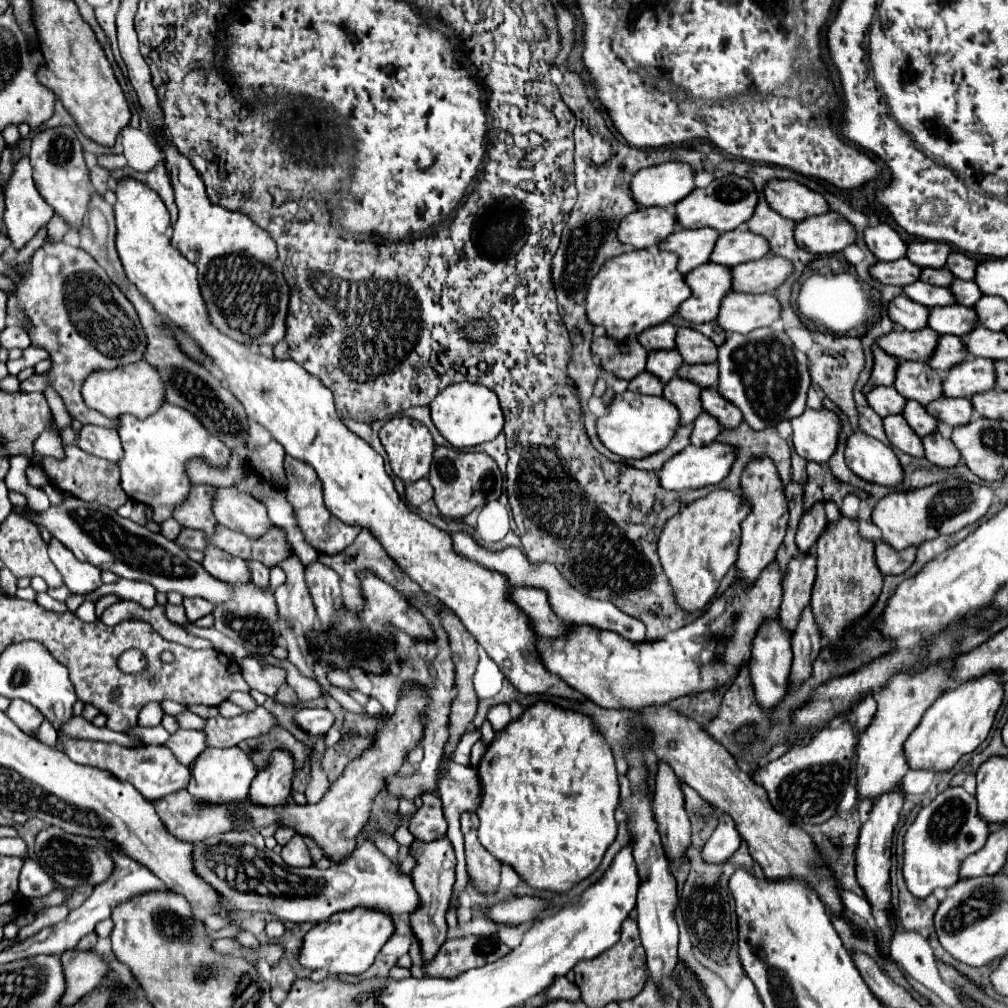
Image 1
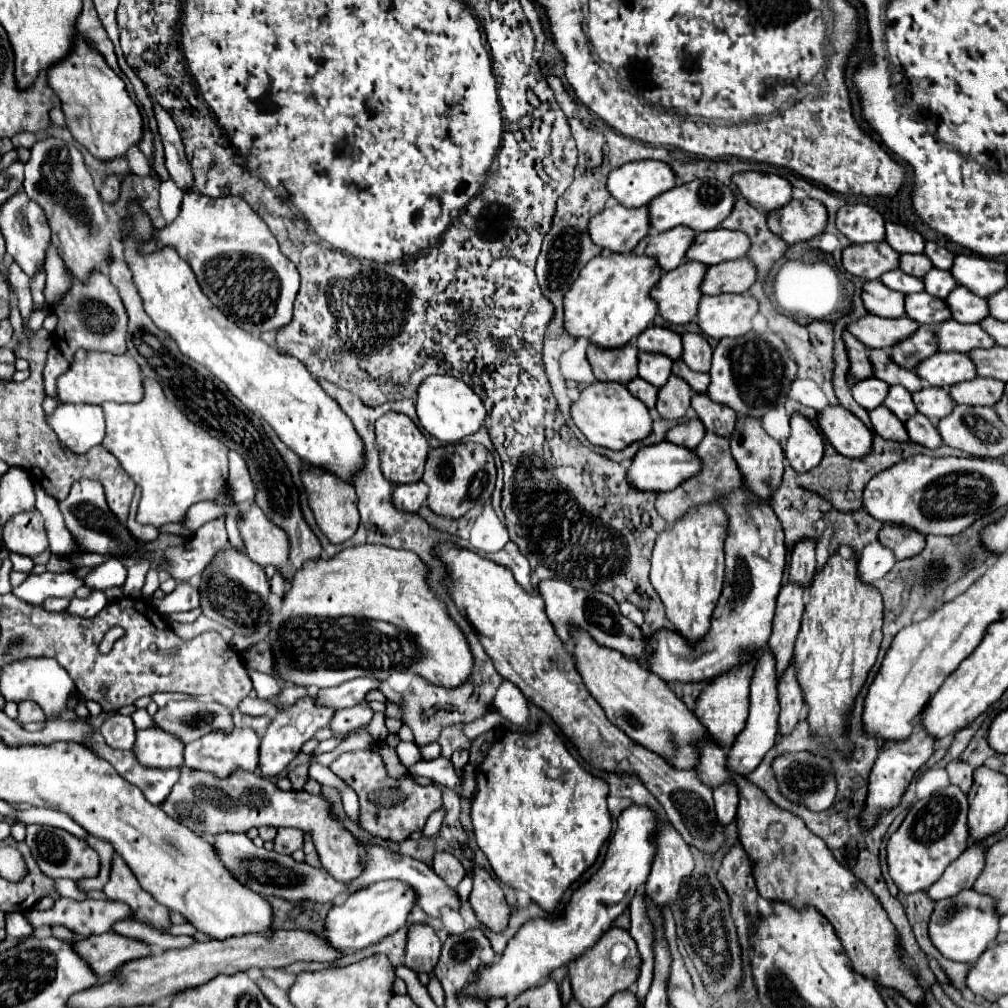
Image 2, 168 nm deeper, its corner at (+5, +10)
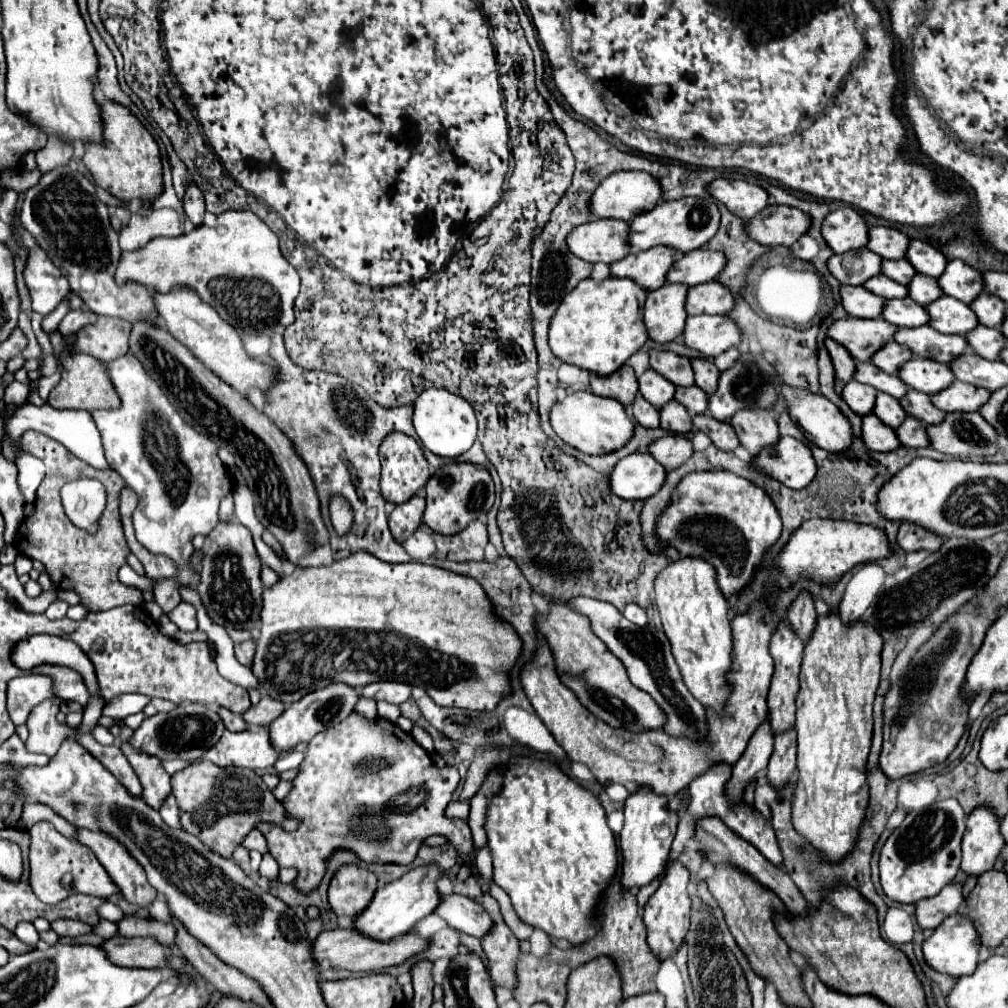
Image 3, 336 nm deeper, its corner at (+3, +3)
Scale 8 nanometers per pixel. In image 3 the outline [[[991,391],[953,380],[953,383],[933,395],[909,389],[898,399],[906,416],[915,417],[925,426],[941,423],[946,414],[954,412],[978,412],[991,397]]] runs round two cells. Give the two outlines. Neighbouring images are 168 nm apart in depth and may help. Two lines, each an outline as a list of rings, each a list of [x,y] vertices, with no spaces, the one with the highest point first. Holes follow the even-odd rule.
[[[953,380],[947,389],[930,395],[930,399],[932,405],[943,411],[943,414],[978,412],[978,409],[991,397],[991,393],[987,389]]]
[[[909,389],[905,396],[900,397],[898,401],[906,416],[915,417],[918,421],[923,422],[925,426],[941,423],[945,419],[946,414],[932,405],[930,395],[927,395],[927,393]]]

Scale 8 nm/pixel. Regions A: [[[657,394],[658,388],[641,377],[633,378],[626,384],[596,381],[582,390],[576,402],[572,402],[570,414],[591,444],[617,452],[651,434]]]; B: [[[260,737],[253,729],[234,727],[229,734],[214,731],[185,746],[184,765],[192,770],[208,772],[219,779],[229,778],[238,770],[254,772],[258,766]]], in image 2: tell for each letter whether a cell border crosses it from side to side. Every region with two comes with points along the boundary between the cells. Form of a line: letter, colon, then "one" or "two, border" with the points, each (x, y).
A: two, border (626, 384), (626, 388), (634, 396), (638, 397), (652, 412)
B: one

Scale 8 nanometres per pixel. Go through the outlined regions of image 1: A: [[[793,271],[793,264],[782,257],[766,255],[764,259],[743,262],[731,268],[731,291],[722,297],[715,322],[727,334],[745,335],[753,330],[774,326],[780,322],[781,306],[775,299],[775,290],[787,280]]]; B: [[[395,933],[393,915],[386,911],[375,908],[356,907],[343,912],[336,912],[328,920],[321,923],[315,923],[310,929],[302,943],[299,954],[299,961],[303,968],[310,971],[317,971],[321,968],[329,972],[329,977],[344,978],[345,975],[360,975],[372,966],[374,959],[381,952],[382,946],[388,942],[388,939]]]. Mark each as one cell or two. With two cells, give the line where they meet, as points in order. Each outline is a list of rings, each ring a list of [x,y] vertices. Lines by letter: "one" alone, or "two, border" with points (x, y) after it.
A: two, border (731, 291), (752, 293), (773, 294)
B: one

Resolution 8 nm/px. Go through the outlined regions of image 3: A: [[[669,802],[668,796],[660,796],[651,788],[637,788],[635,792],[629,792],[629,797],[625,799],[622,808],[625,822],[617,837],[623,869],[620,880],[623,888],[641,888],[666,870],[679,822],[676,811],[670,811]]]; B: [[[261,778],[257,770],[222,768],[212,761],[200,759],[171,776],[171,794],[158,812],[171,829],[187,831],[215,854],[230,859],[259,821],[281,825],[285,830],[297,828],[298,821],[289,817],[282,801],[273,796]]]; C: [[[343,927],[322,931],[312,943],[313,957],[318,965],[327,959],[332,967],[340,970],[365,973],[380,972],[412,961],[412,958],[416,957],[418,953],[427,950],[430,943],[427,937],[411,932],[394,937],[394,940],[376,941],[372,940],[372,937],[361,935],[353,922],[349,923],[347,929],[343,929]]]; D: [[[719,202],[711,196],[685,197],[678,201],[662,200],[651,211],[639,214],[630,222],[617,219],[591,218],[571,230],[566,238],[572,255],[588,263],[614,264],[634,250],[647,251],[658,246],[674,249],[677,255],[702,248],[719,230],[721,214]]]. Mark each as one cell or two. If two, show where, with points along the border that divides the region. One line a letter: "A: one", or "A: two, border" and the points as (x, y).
A: one
B: two, border (172, 793), (179, 809), (179, 819), (183, 829)
C: one
D: two, border (628, 222), (626, 242), (633, 250)

